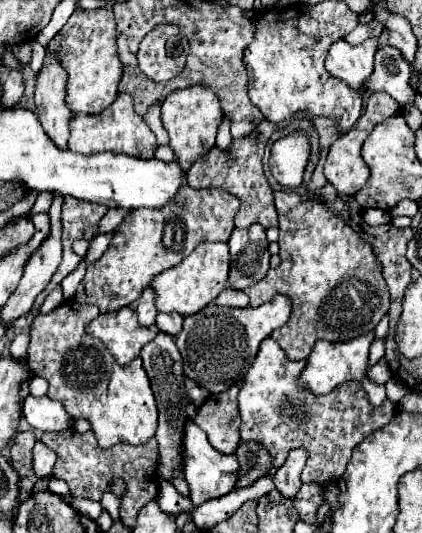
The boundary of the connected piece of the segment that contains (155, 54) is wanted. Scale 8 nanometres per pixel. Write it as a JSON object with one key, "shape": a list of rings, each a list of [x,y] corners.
{"shape":[[[156,25],[142,41],[140,41],[140,51],[138,51],[138,67],[140,71],[152,79],[152,81],[168,81],[180,74],[186,64],[186,57],[189,52],[188,39],[183,38],[183,53],[178,57],[168,57],[166,53],[166,41],[174,35],[178,35],[180,29],[178,25]]]}

